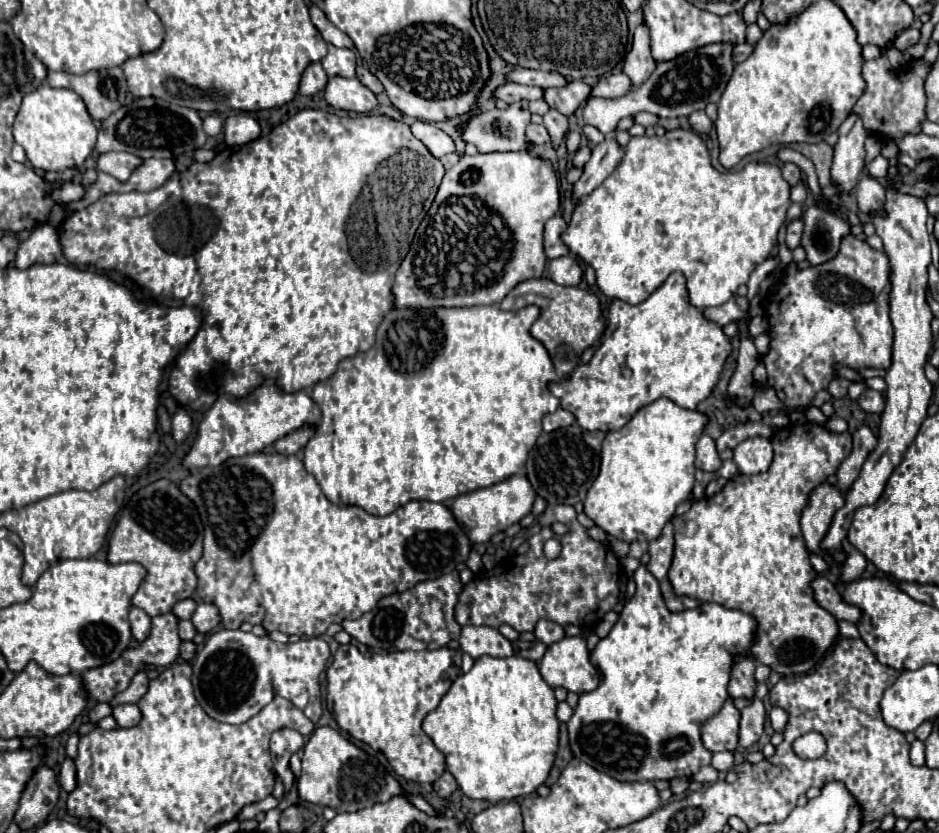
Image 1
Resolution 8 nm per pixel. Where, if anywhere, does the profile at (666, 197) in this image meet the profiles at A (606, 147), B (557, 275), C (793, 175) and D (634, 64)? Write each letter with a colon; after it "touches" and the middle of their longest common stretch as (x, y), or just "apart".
A: touches (605, 178)
B: touches (577, 258)
C: touches (784, 179)
D: apart

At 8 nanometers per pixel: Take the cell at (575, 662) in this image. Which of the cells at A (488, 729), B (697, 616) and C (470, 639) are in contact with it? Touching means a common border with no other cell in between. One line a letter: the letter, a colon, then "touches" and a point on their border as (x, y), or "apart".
A: touches (543, 677)
B: touches (592, 663)
C: apart

